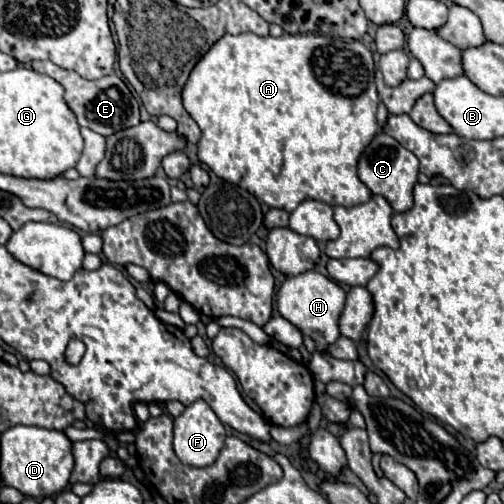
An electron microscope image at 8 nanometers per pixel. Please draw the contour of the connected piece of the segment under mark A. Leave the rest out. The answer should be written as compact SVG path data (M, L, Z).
M250 32L238 34L238 36L222 36L194 66L190 78L184 86L182 100L184 100L184 108L190 112L190 116L196 120L196 124L202 130L202 138L198 142L200 162L204 162L218 178L222 178L226 182L232 182L232 184L242 182L242 188L252 192L258 200L262 200L270 208L282 208L286 212L292 212L302 200L308 200L308 198L326 202L330 206L356 206L356 204L368 202L372 198L372 192L368 190L368 186L364 182L360 182L360 178L356 174L356 166L358 166L358 158L360 158L362 150L370 144L370 140L378 132L376 112L380 102L376 84L374 84L372 52L362 42L358 42L358 40L346 42L340 38L314 33L284 33L280 38L272 38L272 36L262 38L262 36L256 36Z

